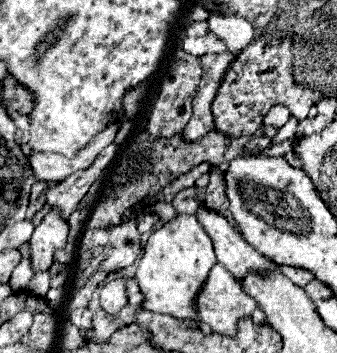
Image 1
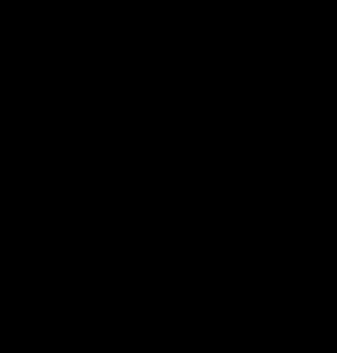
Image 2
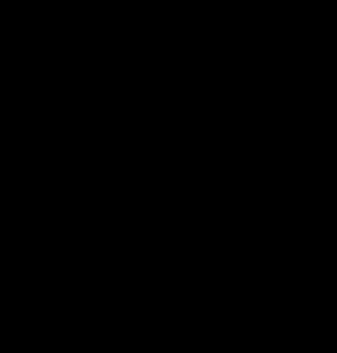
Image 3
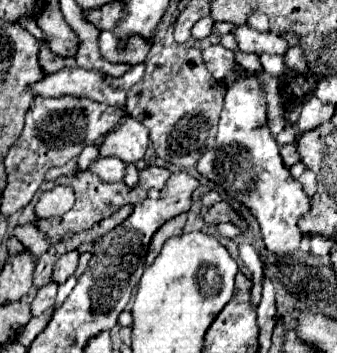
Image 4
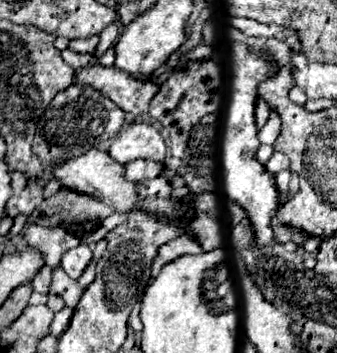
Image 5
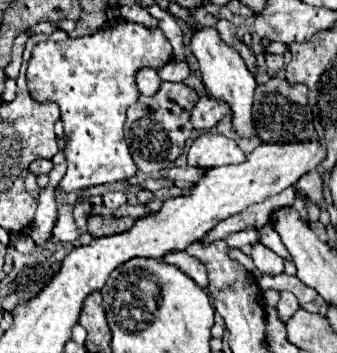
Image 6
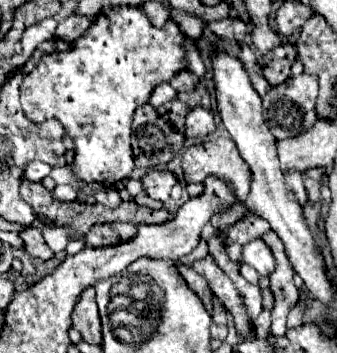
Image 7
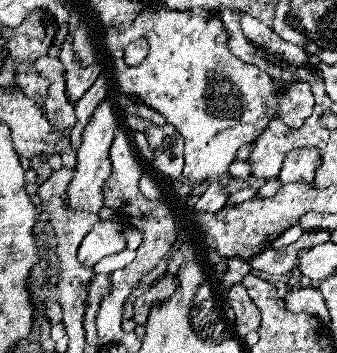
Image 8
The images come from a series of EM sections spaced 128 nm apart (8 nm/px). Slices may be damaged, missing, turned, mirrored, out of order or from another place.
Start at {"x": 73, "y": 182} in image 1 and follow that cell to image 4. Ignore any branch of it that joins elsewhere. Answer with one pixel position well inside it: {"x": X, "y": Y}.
{"x": 16, "y": 279}

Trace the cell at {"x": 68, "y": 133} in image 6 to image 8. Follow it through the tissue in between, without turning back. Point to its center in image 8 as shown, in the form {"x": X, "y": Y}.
{"x": 218, "y": 104}

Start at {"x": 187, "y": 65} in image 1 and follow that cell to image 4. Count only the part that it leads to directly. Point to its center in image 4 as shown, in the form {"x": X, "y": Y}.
{"x": 180, "y": 103}

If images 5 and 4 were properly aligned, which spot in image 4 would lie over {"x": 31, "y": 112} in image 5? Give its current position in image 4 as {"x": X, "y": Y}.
{"x": 17, "y": 113}

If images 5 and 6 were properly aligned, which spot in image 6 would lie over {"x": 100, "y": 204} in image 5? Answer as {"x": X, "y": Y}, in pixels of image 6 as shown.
{"x": 245, "y": 204}

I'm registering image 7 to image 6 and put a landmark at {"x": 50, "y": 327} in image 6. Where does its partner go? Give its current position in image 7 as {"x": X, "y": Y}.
{"x": 50, "y": 327}

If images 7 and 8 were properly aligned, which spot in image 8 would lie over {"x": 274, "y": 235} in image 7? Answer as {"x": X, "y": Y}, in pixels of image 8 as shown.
{"x": 80, "y": 226}

